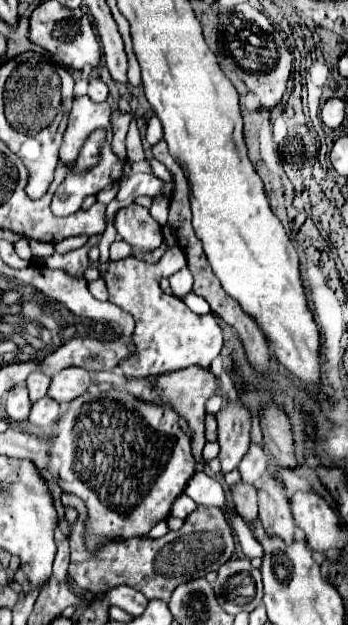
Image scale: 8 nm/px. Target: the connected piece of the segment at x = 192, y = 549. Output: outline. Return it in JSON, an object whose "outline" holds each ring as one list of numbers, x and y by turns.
{"outline":[[62,495,62,503,72,505,78,509,78,523,70,531,70,567,68,575,74,583,82,589,92,593,104,593,118,585,134,587,136,591,144,593,148,599,162,599,168,601,172,591,196,577,204,577,208,571,218,569,224,565,232,551,234,539,230,533,230,525,226,525,224,513,218,507,202,507,198,505,186,519,180,531,170,531,164,537,130,537,130,539,110,539,104,543,102,549,88,551,86,537,84,537,84,523,88,519,86,505,76,495]]}

